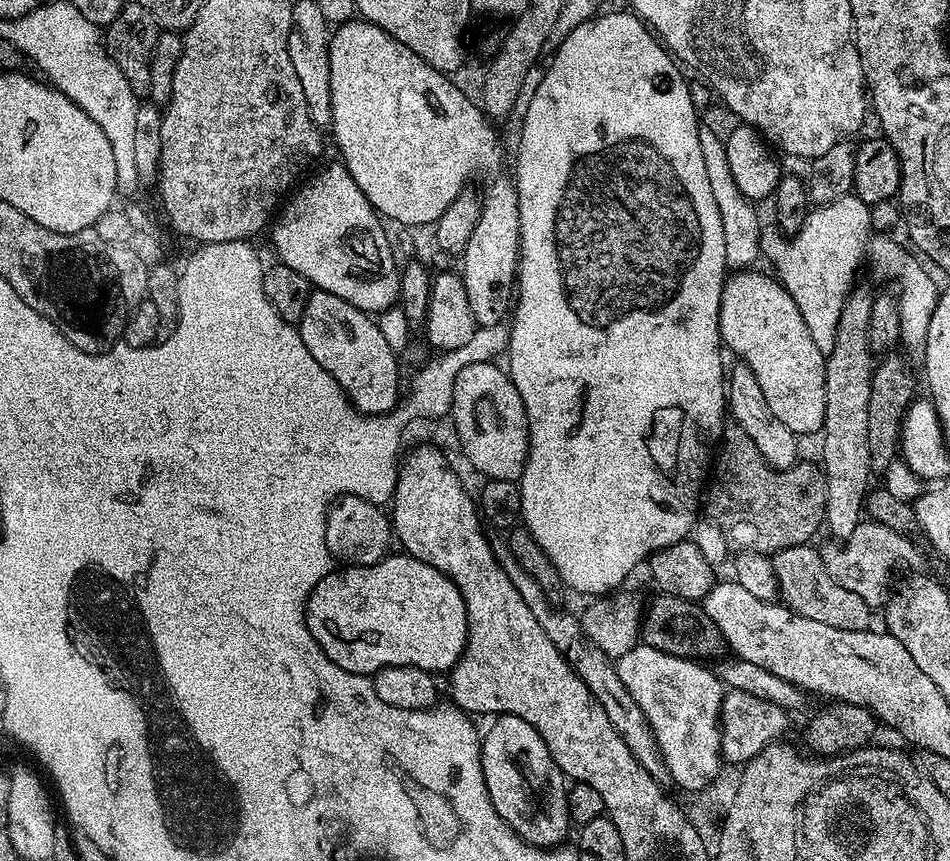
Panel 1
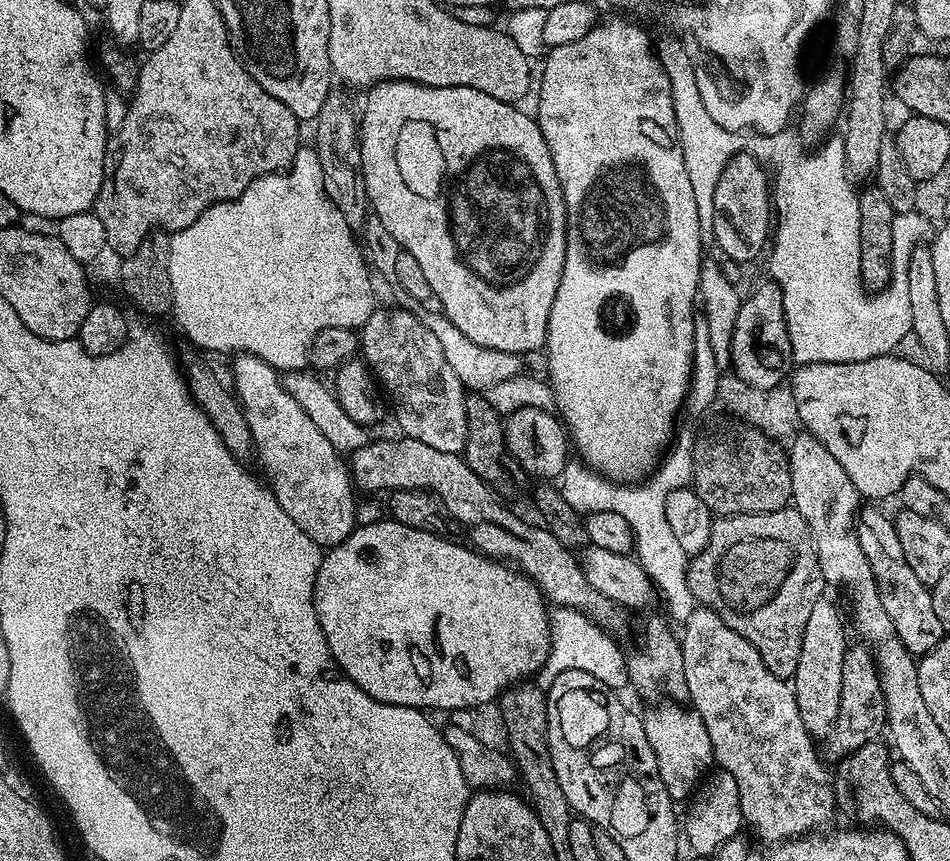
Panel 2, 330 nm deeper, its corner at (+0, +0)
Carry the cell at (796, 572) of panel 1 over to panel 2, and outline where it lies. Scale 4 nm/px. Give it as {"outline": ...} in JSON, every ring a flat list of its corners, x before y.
{"outline":[[794,506,773,512,751,512,713,519,706,550,689,559,688,581,697,605,714,610,730,630,738,630,738,634,742,634,742,638,762,654,762,662,766,662,770,674,787,681,795,677,810,609,825,595,826,585,806,518,802,518]]}

